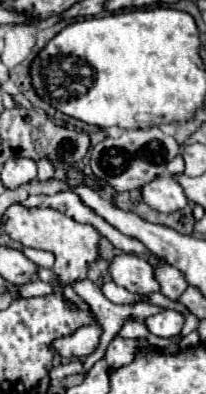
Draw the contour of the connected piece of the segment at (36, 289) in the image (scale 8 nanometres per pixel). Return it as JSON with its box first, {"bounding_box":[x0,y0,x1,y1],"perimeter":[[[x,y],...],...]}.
{"bounding_box":[19,281,52,298],"perimeter":[[[34,281],[34,283],[28,283],[19,288],[19,293],[22,298],[30,298],[36,296],[48,295],[52,291],[52,287],[48,283],[42,283],[42,281]]]}

